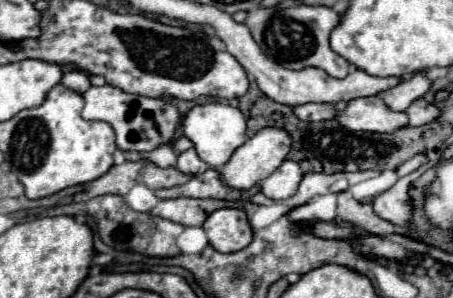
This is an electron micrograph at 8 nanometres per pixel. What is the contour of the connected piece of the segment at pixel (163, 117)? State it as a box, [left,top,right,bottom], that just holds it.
[84,85,182,151]

